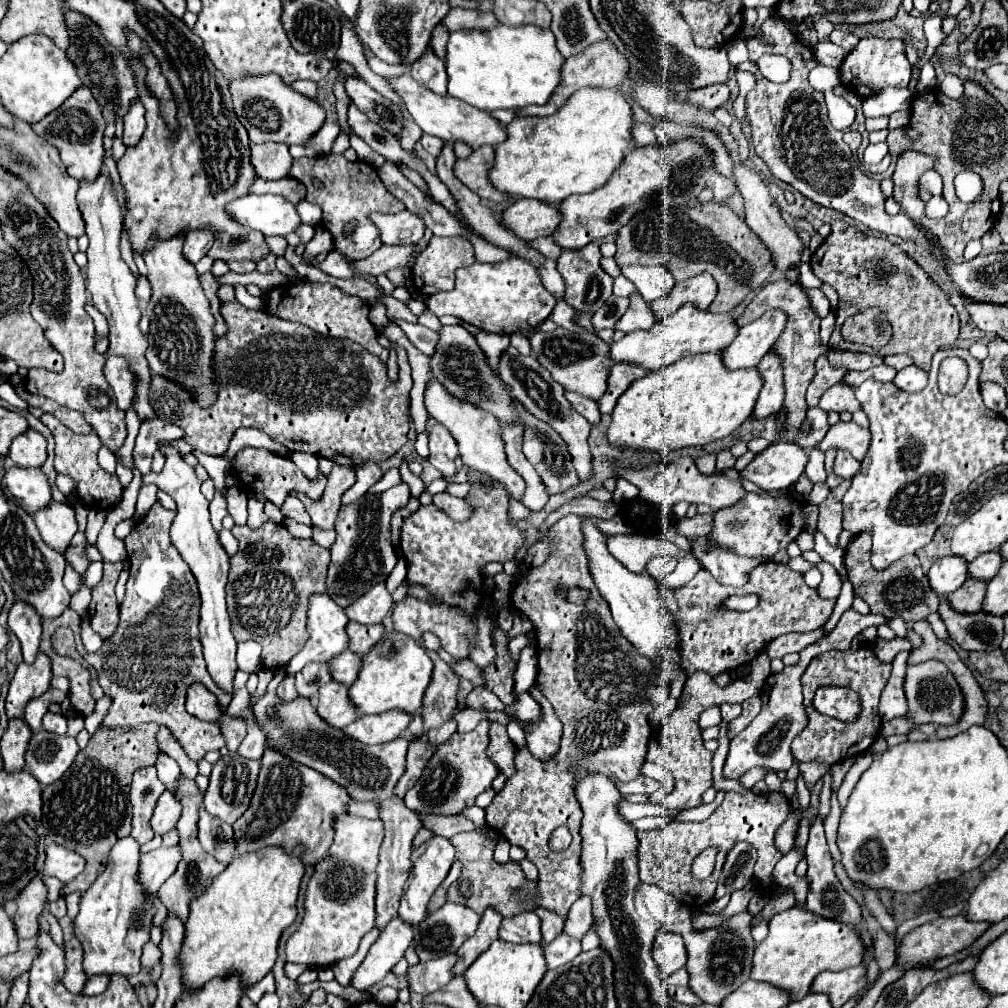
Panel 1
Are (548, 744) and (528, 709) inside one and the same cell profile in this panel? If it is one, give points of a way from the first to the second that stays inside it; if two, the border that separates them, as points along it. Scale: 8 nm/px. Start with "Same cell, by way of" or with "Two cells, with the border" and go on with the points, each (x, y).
Two cells, with the border (528, 691), (533, 696), (533, 699), (536, 702), (538, 702), (541, 713), (539, 720), (529, 721), (528, 723)

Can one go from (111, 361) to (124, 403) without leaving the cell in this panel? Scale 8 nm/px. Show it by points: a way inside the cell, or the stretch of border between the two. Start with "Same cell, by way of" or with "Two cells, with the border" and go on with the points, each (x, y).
Same cell, by way of (116, 383)

